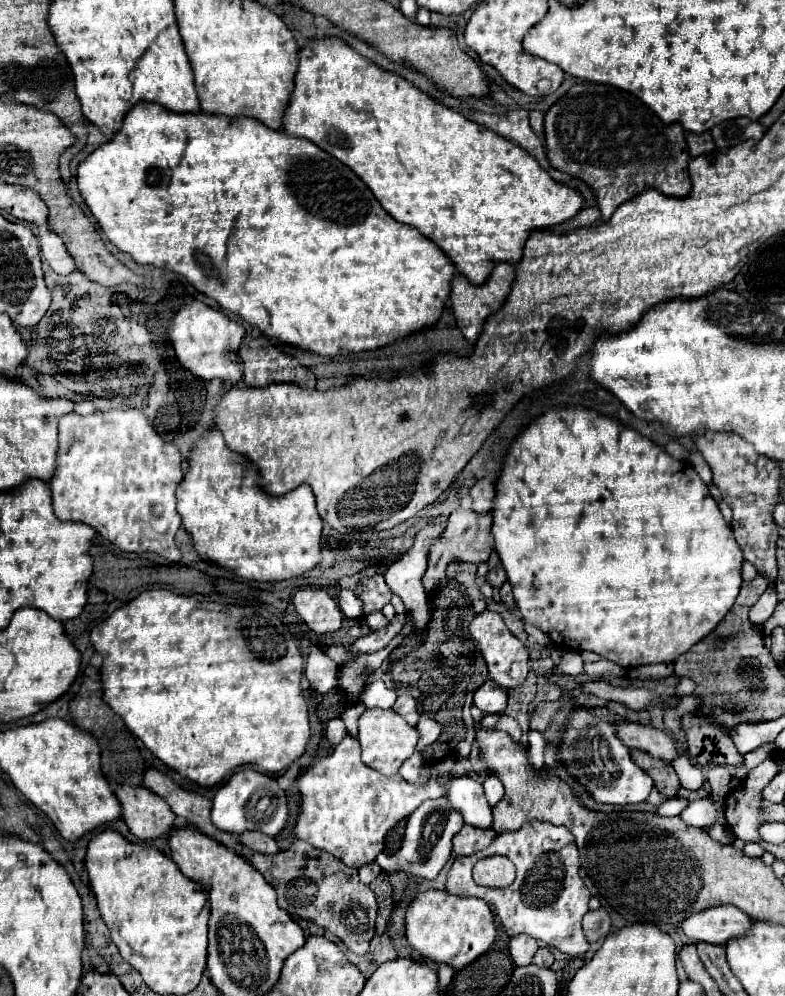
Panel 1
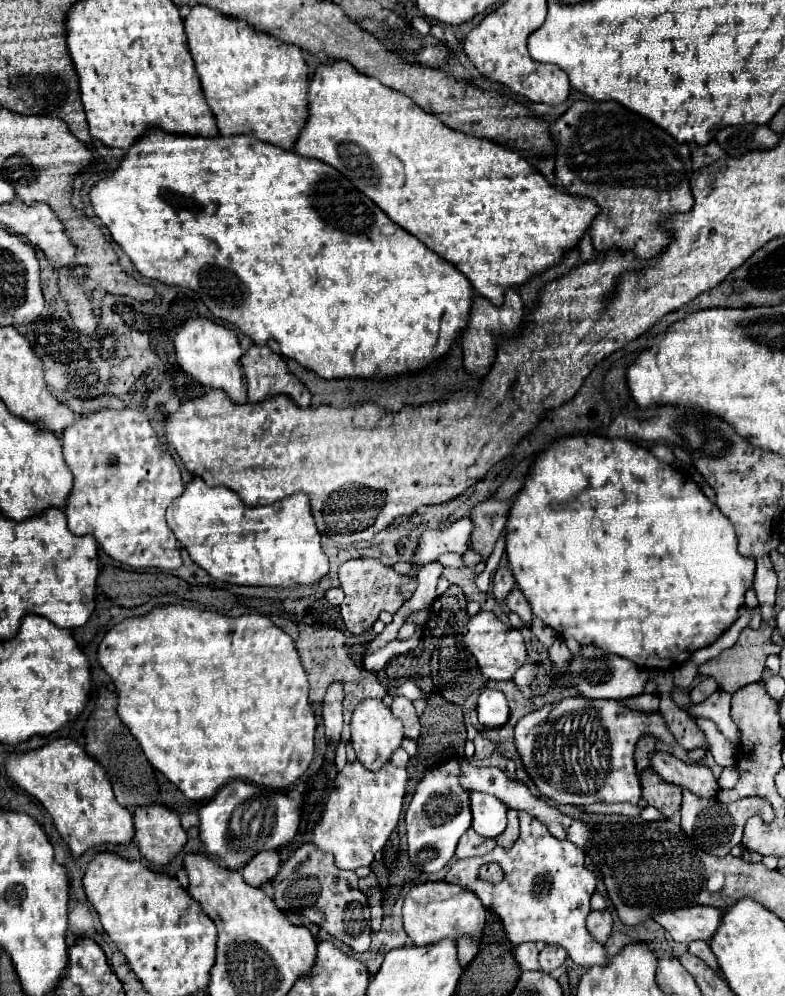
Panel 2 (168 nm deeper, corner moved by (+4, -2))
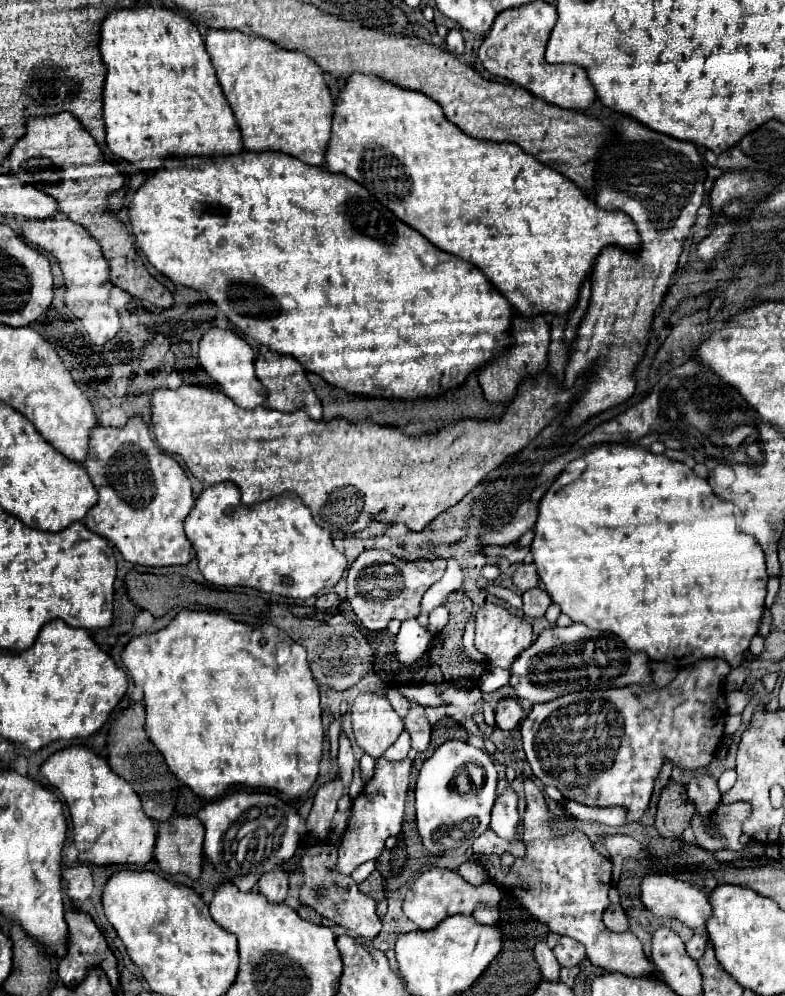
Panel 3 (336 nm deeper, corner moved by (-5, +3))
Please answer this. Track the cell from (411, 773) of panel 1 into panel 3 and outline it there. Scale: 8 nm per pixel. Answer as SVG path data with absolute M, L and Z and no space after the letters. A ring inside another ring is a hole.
M405 730L405 732L401 732L401 736L397 738L397 742L385 750L383 758L385 758L385 760L391 760L391 762L395 762L395 760L401 760L401 758L405 758L409 750L411 750L411 738L409 738L409 732Z

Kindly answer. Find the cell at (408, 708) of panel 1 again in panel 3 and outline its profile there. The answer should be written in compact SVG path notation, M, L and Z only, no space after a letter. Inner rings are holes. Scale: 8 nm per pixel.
M415 702L411 704L411 710L405 718L405 730L411 734L411 748L415 748L417 752L425 752L431 738L431 726L429 726L423 706Z

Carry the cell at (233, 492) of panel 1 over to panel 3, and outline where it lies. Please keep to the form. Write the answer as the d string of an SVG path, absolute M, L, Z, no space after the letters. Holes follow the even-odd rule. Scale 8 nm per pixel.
M235 484L207 486L185 518L185 534L195 548L201 574L215 586L249 586L307 600L325 588L331 590L347 568L347 558L333 546L329 530L315 524L309 508L293 492L245 506Z

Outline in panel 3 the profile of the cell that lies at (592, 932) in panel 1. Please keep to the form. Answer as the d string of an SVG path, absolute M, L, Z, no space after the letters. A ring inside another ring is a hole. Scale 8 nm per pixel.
M617 904L609 906L609 910L605 912L603 916L603 922L605 926L611 930L611 932L627 932L629 930L629 920L627 920L627 914L623 912L623 908Z

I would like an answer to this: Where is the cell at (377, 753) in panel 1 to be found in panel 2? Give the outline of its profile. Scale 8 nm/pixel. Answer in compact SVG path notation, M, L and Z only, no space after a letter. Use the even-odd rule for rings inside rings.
M378 699L362 701L352 715L350 727L352 727L352 745L356 751L356 757L364 767L368 767L372 771L378 771L384 763L388 763L392 753L404 741L404 729L402 729L400 719L396 719L392 715L392 711L388 707L384 707L382 701L378 701Z

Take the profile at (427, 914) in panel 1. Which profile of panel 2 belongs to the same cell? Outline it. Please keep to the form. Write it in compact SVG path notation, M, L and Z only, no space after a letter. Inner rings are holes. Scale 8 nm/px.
M426 881L412 887L404 899L404 929L414 945L432 945L442 939L458 941L460 937L482 937L486 923L486 909L480 899L456 885L448 885L444 881Z

